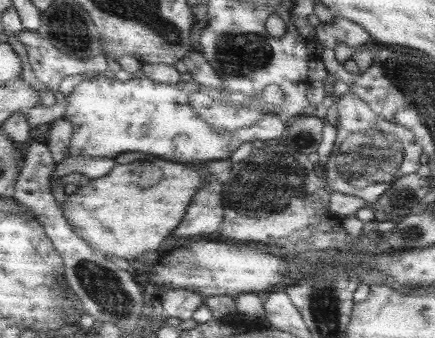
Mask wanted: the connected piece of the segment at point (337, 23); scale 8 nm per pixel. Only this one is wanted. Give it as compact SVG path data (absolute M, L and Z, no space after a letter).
M334 17L332 25L320 23L314 35L314 41L320 43L322 49L334 49L336 43L346 43L350 49L354 49L354 47L362 47L368 39L370 35L360 25L342 17Z

